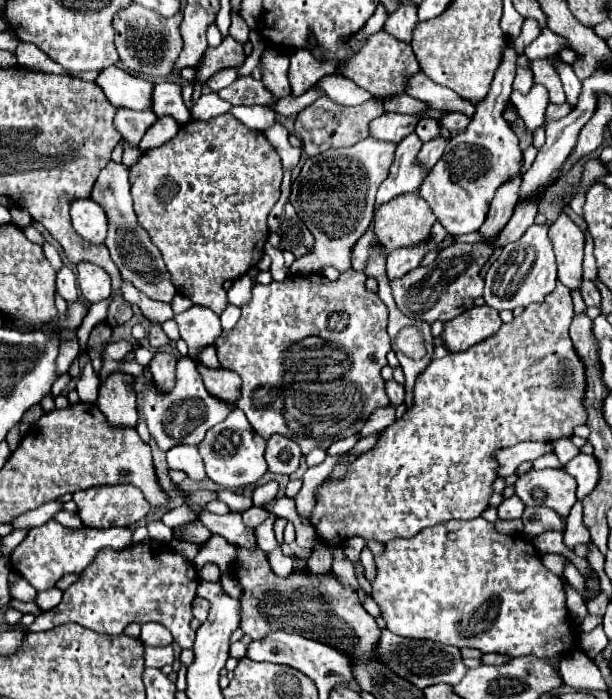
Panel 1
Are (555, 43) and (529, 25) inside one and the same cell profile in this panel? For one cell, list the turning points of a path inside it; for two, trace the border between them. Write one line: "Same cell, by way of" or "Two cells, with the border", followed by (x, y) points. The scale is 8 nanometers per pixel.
Two cells, with the border (524, 54), (524, 48), (532, 40), (536, 40), (540, 36), (542, 28)

